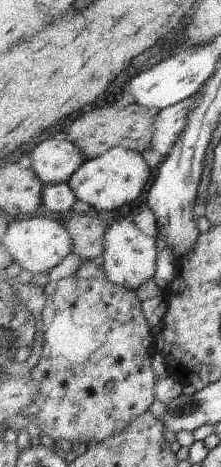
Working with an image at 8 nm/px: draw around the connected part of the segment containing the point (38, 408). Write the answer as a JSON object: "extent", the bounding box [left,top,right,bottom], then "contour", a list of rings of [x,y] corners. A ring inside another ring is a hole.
{"extent":[24,260,159,445],"contour":[[[91,260],[74,276],[62,279],[61,281],[52,280],[52,282],[46,286],[45,293],[47,296],[47,304],[42,312],[46,332],[45,349],[38,366],[31,371],[32,379],[41,382],[41,395],[34,405],[24,410],[24,414],[28,416],[31,421],[38,424],[42,433],[51,436],[56,441],[70,440],[73,444],[86,442],[89,445],[92,443],[103,443],[116,435],[122,434],[126,429],[130,429],[133,422],[143,417],[150,408],[152,408],[152,404],[156,402],[156,384],[159,383],[159,378],[156,372],[154,372],[154,368],[152,368],[156,348],[154,340],[152,339],[152,332],[150,332],[152,327],[151,322],[145,314],[143,302],[138,298],[136,290],[112,282],[101,261]]]}

